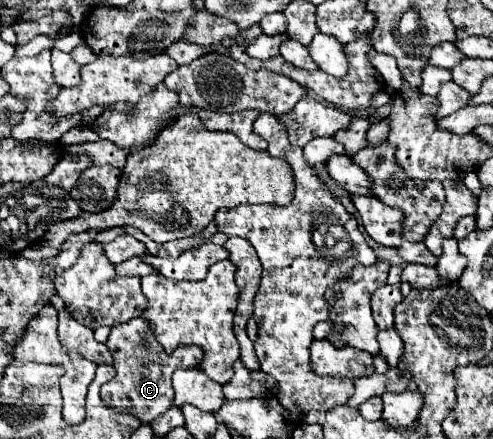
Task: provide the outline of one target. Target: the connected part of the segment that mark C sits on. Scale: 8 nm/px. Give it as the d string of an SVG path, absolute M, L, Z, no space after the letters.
M134 318L126 324L114 326L106 346L114 356L116 378L100 392L104 404L118 410L126 410L142 422L156 420L172 406L172 372L178 368L196 368L202 360L202 350L196 346L180 346L172 352L172 356L168 356L156 342L150 324L144 318Z

